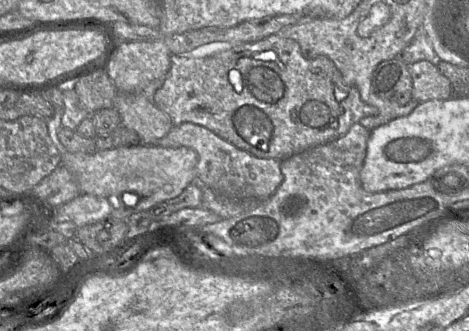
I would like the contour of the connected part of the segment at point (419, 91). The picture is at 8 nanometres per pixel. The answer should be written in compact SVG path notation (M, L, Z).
M422 60L408 65L408 69L413 82L412 99L420 103L452 97L452 83L436 64Z

